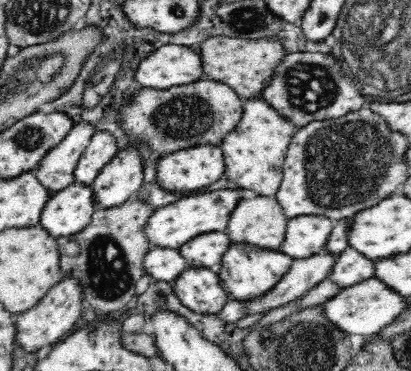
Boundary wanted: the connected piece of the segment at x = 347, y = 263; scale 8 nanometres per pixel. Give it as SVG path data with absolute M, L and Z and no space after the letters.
M349 246L338 254L331 271L333 274L329 279L341 284L343 288L349 288L375 276L375 261Z

